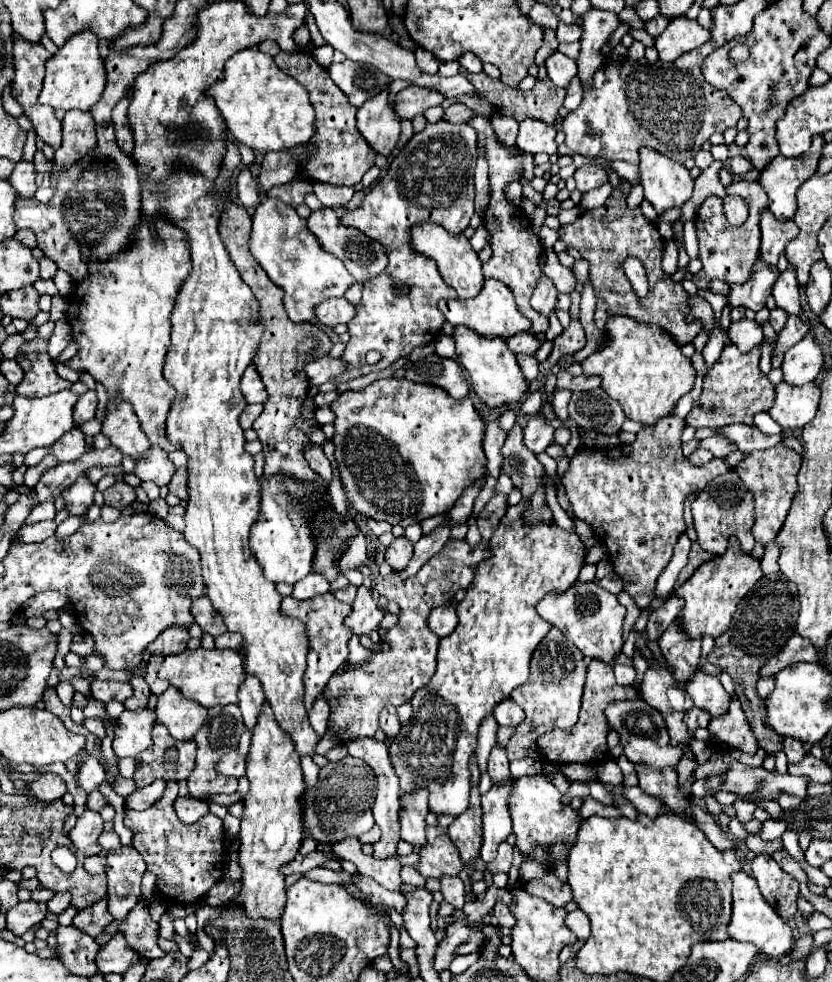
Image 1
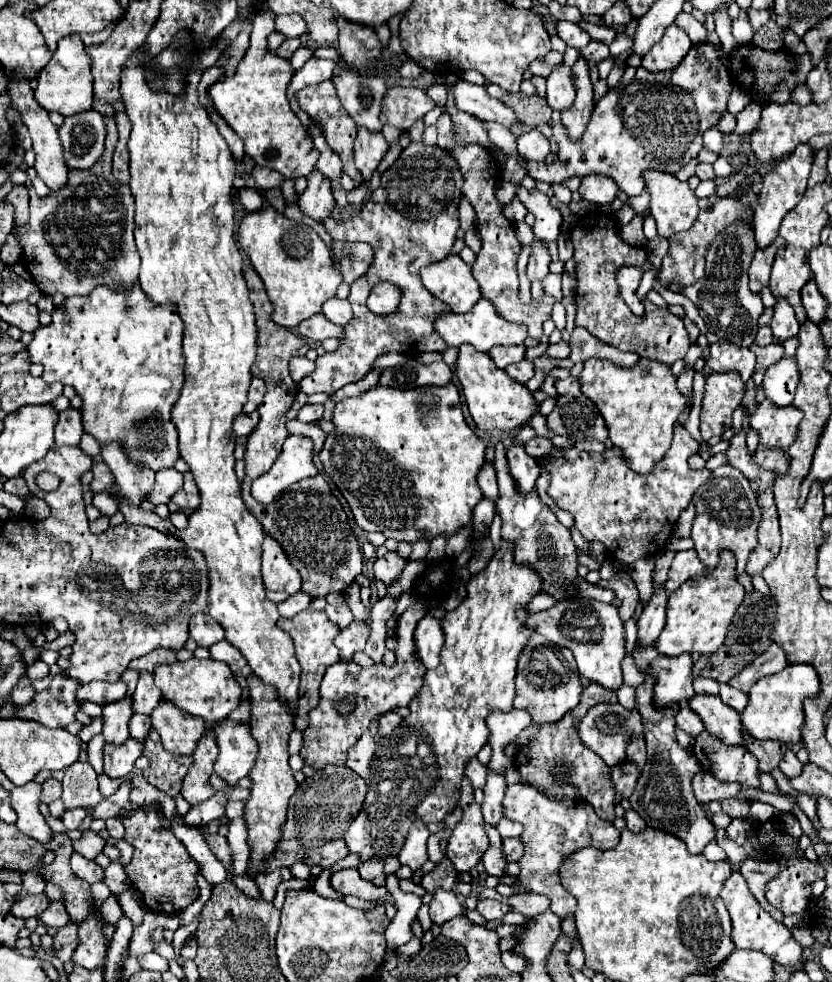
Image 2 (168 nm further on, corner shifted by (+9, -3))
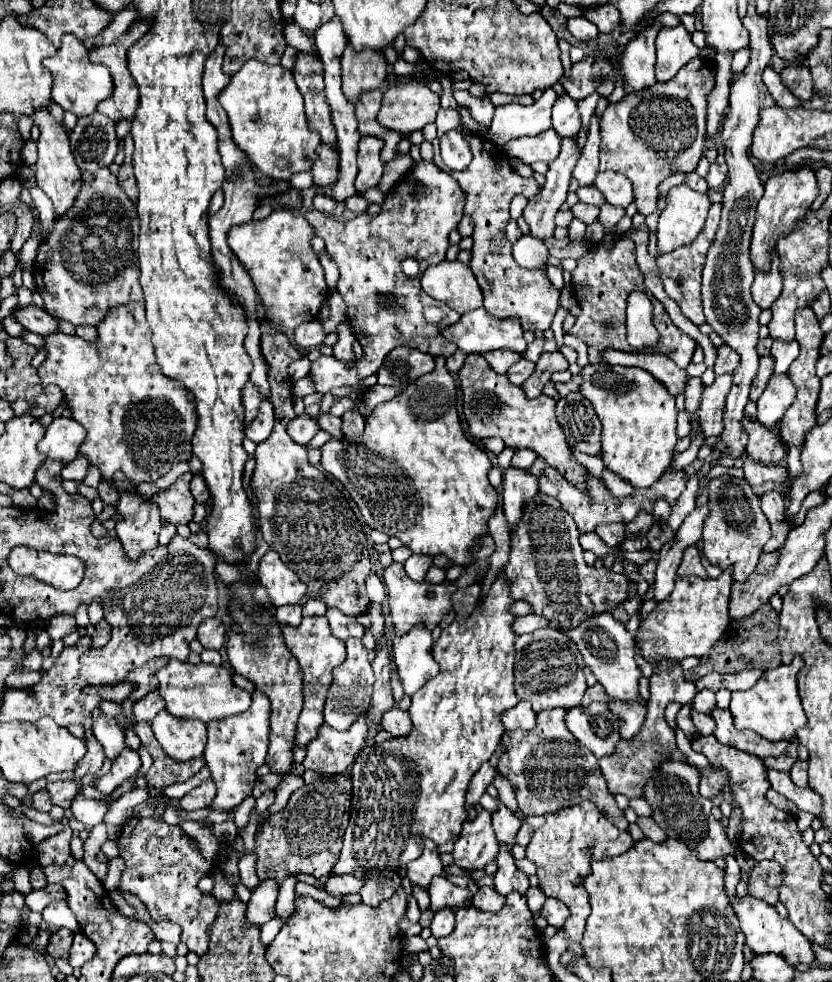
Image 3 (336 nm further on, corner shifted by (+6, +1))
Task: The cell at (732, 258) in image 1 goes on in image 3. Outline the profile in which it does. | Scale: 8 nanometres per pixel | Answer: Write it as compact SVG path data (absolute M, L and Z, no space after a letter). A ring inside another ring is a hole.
M712 204L708 218L706 218L706 226L704 232L700 232L698 240L694 240L690 246L684 248L676 248L670 254L658 256L658 268L660 268L660 278L664 282L664 290L666 294L680 306L682 314L686 318L690 318L694 324L706 324L706 316L702 312L702 294L700 294L700 284L702 284L702 268L706 264L706 254L714 242L714 236L718 232L718 222L720 222L720 204Z

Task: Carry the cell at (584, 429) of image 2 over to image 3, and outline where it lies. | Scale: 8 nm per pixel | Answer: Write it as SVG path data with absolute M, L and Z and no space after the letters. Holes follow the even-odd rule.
M568 394L556 404L556 420L570 444L570 448L588 456L600 454L600 420L588 400L576 394Z

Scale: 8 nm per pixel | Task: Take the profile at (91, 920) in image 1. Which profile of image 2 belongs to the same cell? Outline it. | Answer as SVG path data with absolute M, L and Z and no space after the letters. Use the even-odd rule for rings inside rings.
M67 924L65 928L59 928L57 934L53 936L53 946L57 950L57 958L61 962L69 962L77 944L79 944L79 936L77 936L79 926L77 924Z

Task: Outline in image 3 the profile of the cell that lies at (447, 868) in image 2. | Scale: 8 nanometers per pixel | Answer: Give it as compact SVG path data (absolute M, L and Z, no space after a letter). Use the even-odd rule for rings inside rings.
M436 878L432 880L430 888L428 888L428 894L430 894L430 910L432 912L438 912L442 908L460 908L466 900L472 898L472 894L460 886L454 886L448 882L448 878Z

